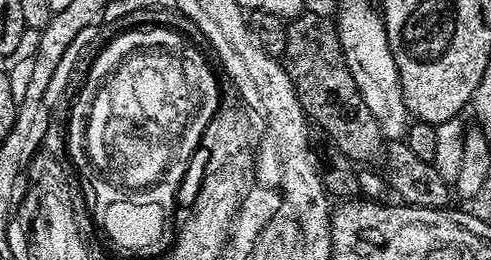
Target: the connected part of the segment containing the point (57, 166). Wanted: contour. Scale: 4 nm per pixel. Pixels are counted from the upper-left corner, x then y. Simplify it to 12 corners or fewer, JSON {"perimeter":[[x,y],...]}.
{"perimeter":[[107,29],[80,30],[49,85],[43,142],[28,165],[18,209],[36,226],[56,228],[96,236],[87,207],[70,206],[67,123]]}

